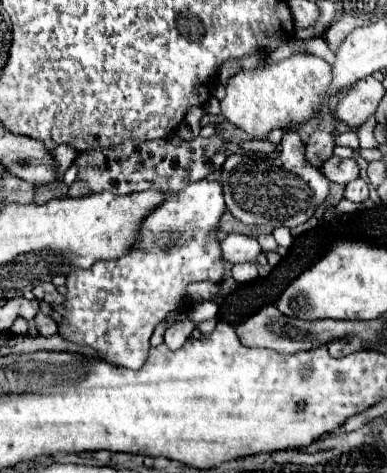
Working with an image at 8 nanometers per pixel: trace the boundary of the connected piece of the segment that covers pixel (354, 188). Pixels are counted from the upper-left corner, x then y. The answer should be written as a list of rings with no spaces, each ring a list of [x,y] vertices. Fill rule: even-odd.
[[[358,177],[356,181],[348,183],[346,189],[344,189],[344,197],[350,199],[350,201],[354,201],[354,203],[366,201],[368,199],[368,185],[366,185],[366,181]]]

